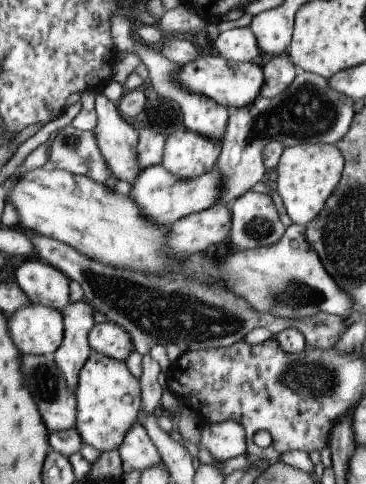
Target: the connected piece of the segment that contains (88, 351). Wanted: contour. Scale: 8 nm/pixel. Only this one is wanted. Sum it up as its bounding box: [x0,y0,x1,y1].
[52,300,95,390]

